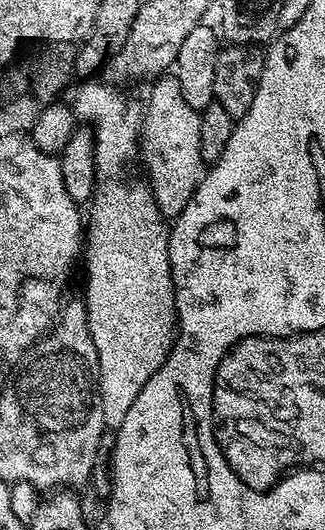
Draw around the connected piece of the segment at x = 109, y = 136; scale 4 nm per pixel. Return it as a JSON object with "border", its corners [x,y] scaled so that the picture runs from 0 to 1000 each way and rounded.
{"border":[[[252,153],[240,164],[240,174],[222,189],[222,204],[228,219],[255,234],[283,236],[292,262],[292,308],[298,338],[298,353],[289,360],[286,377],[274,385],[271,396],[271,426],[258,436],[258,496],[265,489],[265,551],[258,562],[265,566],[265,589],[271,591],[271,621],[283,628],[283,651],[295,651],[295,674],[302,675],[302,740],[308,742],[308,772],[320,772],[320,794],[329,808],[360,809],[382,794],[385,781],[394,772],[406,772],[406,757],[418,757],[418,749],[431,742],[431,734],[443,734],[443,726],[455,726],[455,719],[468,711],[468,704],[480,704],[480,696],[492,696],[492,689],[505,689],[505,681],[517,674],[523,657],[535,653],[542,638],[542,611],[548,592],[542,591],[542,575],[535,574],[535,525],[529,523],[529,508],[523,506],[523,428],[511,408],[492,402],[492,394],[480,387],[474,368],[462,362],[462,349],[449,343],[434,328],[412,325],[412,308],[431,300],[431,264],[437,260],[437,219],[443,202],[434,192],[422,194],[412,187],[397,187],[385,179],[372,162],[332,157],[323,153]]]}

